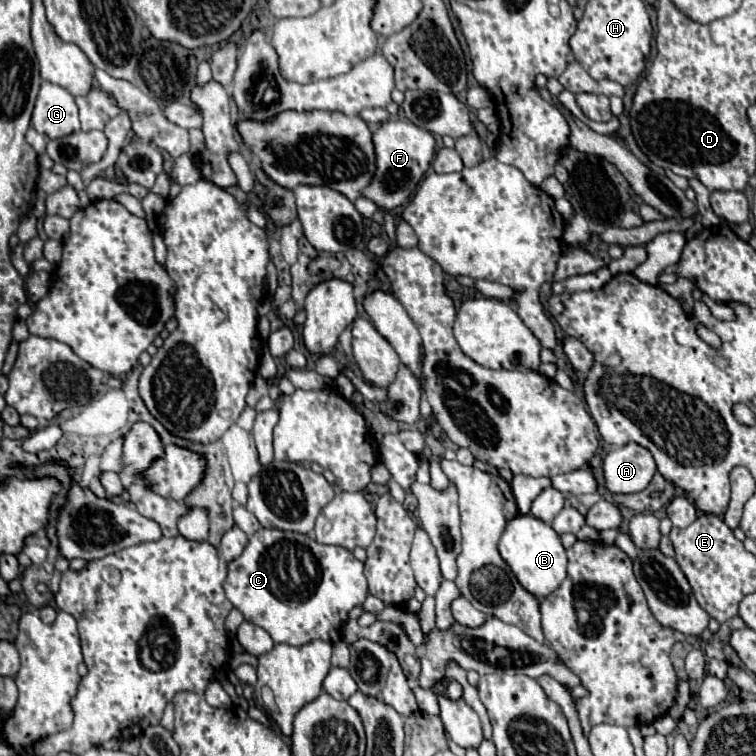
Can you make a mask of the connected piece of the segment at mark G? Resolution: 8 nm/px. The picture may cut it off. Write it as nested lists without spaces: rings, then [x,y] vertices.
[[[43,81],[31,125],[49,139],[79,131],[79,109],[73,95],[55,83]]]

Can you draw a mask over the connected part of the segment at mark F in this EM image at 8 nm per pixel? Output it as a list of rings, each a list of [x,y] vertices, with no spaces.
[[[385,121],[377,127],[373,133],[375,143],[375,155],[377,155],[377,173],[367,189],[363,189],[363,197],[375,201],[385,211],[393,211],[399,205],[407,203],[413,191],[417,189],[417,183],[429,169],[429,163],[435,157],[435,137],[419,129],[417,125],[409,121]]]

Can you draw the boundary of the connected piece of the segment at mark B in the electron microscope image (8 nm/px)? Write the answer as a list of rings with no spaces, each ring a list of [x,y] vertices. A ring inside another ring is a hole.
[[[517,515],[505,525],[505,533],[499,539],[499,553],[509,563],[521,585],[539,599],[553,593],[567,577],[567,555],[559,539],[559,533],[533,515]]]

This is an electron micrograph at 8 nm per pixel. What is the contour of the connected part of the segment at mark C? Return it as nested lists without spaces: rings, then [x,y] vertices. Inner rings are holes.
[[[259,529],[249,537],[245,551],[229,563],[229,575],[223,583],[227,599],[237,607],[245,621],[263,627],[275,643],[303,645],[313,639],[337,643],[339,627],[347,621],[353,607],[363,605],[367,599],[367,579],[363,575],[363,563],[353,557],[351,551],[337,545],[321,545],[313,537],[281,529]]]

